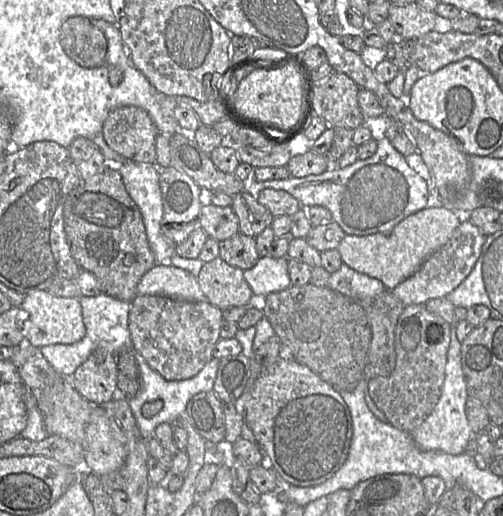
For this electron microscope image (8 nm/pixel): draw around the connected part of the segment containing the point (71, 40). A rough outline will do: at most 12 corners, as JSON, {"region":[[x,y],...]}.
{"region":[[89,17],[66,19],[60,42],[83,68],[106,63],[107,37]]}

